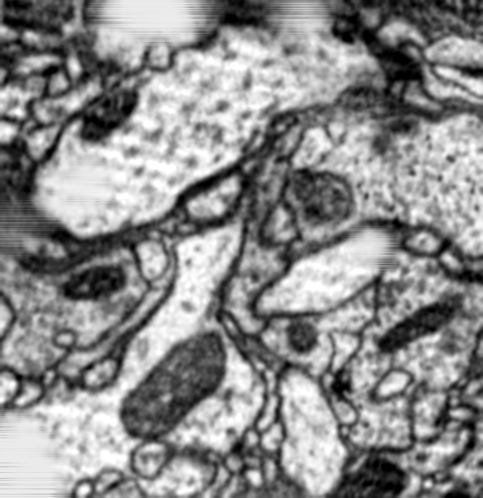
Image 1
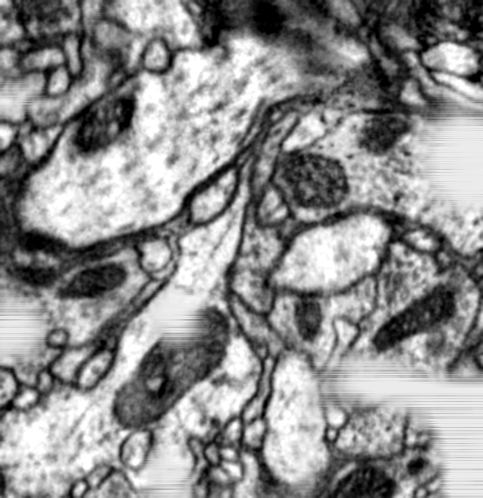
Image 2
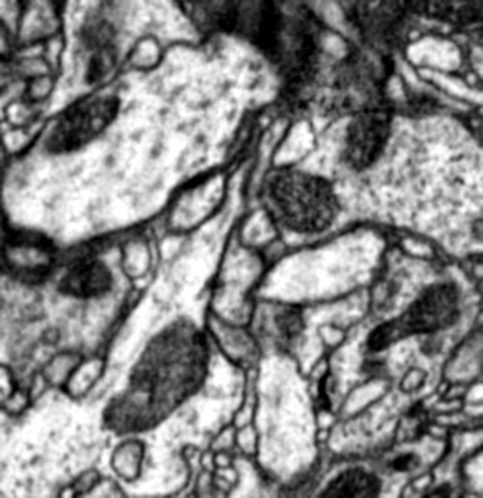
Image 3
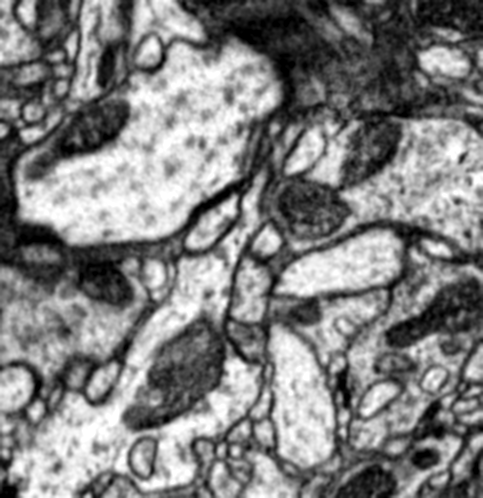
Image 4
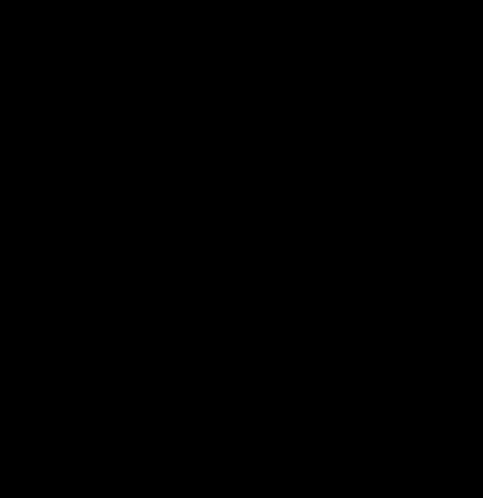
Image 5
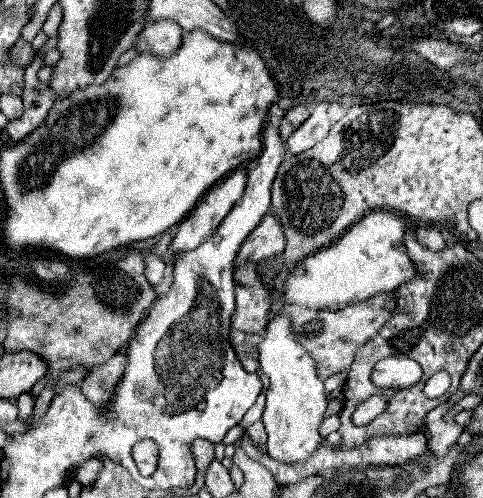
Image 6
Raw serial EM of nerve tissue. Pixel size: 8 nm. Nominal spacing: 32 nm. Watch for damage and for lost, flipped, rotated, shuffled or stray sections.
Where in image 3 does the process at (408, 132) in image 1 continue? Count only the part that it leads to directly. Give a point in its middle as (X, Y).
(425, 174)

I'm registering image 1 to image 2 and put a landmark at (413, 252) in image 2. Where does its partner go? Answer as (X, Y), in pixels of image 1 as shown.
(420, 256)

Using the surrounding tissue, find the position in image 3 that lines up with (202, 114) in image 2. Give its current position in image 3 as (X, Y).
(192, 108)

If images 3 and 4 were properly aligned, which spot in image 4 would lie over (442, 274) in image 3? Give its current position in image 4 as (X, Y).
(459, 275)

